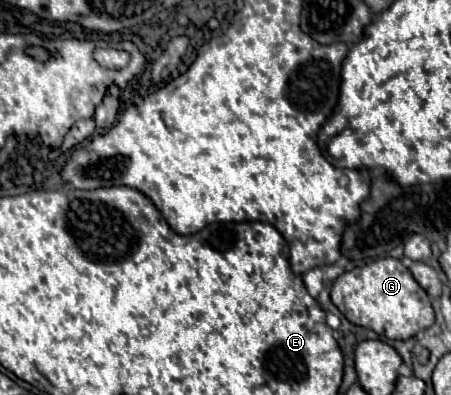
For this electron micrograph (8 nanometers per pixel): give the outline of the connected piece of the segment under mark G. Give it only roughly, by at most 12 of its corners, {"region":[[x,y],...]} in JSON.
{"region":[[394,257],[340,275],[332,303],[354,325],[410,339],[434,323]]}

